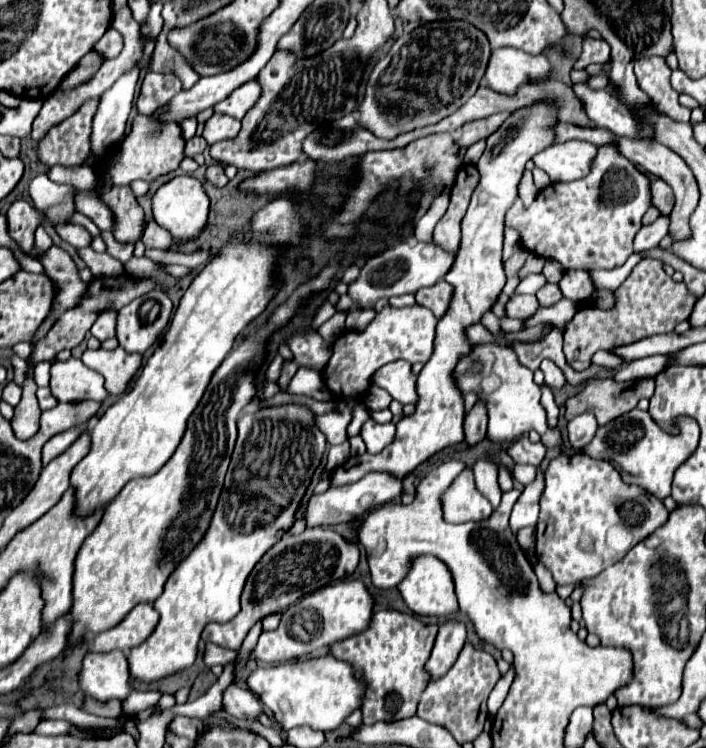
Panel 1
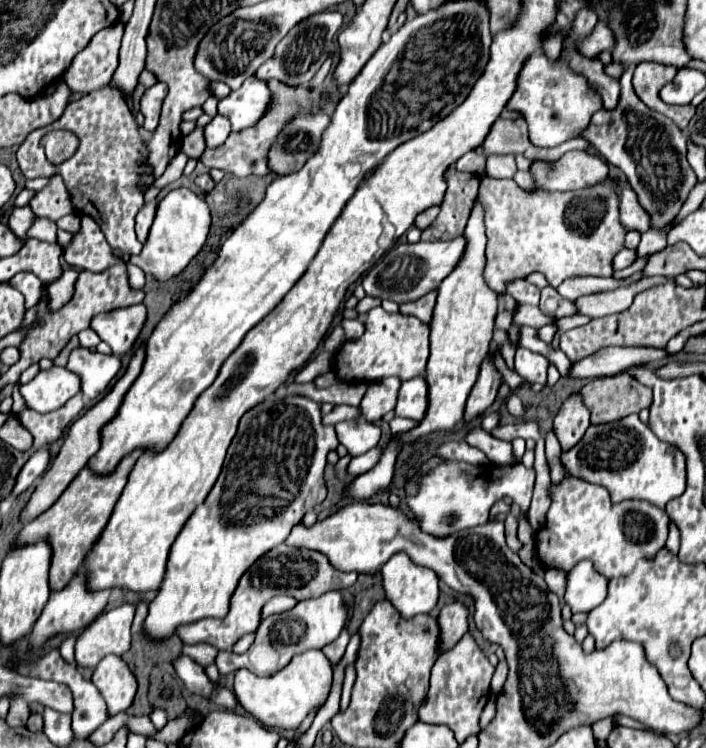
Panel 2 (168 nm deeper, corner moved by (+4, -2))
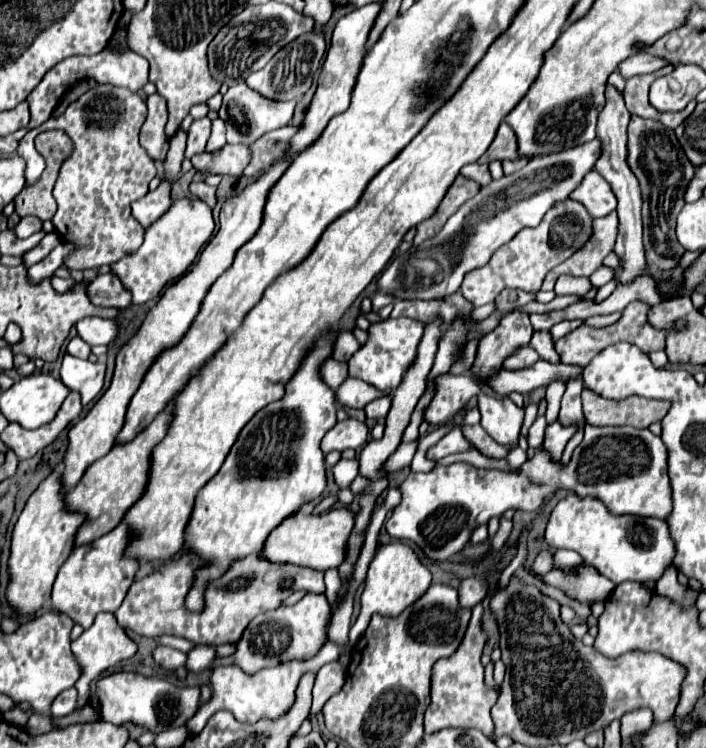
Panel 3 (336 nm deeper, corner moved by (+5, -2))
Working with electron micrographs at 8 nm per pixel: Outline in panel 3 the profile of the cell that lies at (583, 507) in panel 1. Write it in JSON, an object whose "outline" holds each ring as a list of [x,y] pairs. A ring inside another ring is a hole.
{"outline":[[[568,494],[556,504],[546,526],[546,544],[554,550],[576,550],[588,564],[596,566],[602,576],[620,584],[624,580],[658,580],[668,564],[674,560],[674,542],[668,534],[668,526],[658,518],[614,516],[598,498],[576,498]]]}

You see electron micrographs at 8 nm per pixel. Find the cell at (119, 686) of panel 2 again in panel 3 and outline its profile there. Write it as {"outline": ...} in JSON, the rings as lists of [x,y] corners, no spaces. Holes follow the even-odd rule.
{"outline":[[[114,672],[106,674],[96,684],[96,696],[100,702],[102,720],[112,724],[136,722],[152,732],[162,732],[166,726],[184,726],[184,722],[196,712],[200,688],[178,688],[164,678],[146,678],[134,672]]]}

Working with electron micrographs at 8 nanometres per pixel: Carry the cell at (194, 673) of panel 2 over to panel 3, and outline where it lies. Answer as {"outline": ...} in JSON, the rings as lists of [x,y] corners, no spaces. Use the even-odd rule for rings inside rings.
{"outline":[[[158,646],[154,650],[154,660],[160,668],[168,670],[168,672],[176,672],[178,668],[184,668],[186,666],[186,654],[180,652],[180,650],[174,650],[174,648],[166,648],[166,646]]]}

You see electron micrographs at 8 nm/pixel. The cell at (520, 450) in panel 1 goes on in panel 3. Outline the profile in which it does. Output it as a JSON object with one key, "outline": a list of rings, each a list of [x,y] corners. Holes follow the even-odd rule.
{"outline":[[[456,426],[436,446],[432,446],[428,450],[428,458],[444,458],[448,454],[466,452],[466,450],[474,450],[474,446],[472,446],[472,442],[468,442],[468,438],[464,438],[462,426]]]}

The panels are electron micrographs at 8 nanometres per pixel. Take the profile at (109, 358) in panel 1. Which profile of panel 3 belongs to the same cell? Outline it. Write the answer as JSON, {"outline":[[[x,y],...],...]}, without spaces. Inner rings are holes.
{"outline":[[[64,354],[62,368],[60,368],[60,380],[70,388],[80,392],[82,404],[88,404],[94,400],[102,386],[104,386],[104,374],[106,374],[106,362],[90,362],[76,358],[72,354]]]}

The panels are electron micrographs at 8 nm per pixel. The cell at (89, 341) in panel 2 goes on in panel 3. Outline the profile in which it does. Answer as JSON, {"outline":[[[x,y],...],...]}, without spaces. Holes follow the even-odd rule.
{"outline":[[[72,338],[70,344],[68,344],[68,354],[72,356],[78,356],[78,358],[88,358],[90,356],[90,344],[86,344],[82,338]]]}

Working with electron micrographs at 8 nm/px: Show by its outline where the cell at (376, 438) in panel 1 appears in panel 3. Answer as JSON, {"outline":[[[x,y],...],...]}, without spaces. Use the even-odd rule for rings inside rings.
{"outline":[[[346,418],[336,422],[336,426],[322,438],[322,450],[328,454],[330,450],[360,450],[368,442],[368,426],[354,418]]]}

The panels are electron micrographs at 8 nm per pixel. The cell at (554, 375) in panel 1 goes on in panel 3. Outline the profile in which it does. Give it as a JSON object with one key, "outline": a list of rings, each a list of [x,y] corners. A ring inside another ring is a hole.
{"outline":[[[522,346],[520,350],[516,350],[510,358],[506,358],[506,362],[504,362],[504,366],[508,368],[508,370],[522,370],[522,368],[528,368],[528,366],[532,366],[534,362],[538,362],[538,354],[530,348],[530,346]]]}

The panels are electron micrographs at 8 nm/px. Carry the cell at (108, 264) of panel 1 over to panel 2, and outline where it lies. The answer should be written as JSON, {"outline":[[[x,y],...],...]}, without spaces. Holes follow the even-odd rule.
{"outline":[[[37,218],[31,226],[33,226],[33,228],[31,228],[31,230],[27,230],[29,238],[47,240],[47,242],[55,242],[55,232],[57,232],[55,222],[51,222],[49,218]]]}

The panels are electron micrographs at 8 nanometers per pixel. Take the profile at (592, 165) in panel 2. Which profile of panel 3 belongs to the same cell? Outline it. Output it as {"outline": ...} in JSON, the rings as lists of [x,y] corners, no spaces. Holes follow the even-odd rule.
{"outline":[[[590,170],[584,176],[584,182],[572,190],[570,198],[582,202],[594,218],[600,218],[616,208],[616,196],[612,194],[612,188],[608,182],[604,182],[604,178],[600,178],[600,174],[596,174],[596,170]]]}

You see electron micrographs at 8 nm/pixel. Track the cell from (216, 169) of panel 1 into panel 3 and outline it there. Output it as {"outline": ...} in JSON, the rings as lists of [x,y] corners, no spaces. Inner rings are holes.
{"outline":[[[198,180],[198,182],[190,184],[190,192],[194,196],[198,196],[200,200],[204,200],[210,208],[214,208],[214,204],[216,204],[216,188],[214,186],[208,186],[206,182]]]}

